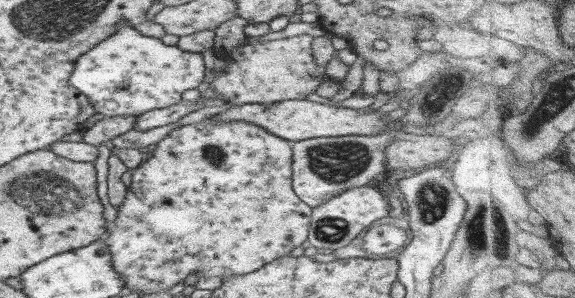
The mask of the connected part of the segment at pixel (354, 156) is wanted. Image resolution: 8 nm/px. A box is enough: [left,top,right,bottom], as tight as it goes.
[291,127,406,208]

